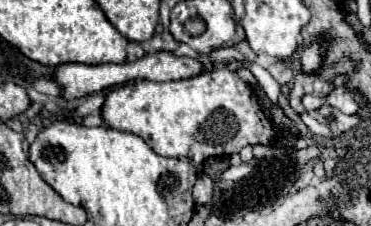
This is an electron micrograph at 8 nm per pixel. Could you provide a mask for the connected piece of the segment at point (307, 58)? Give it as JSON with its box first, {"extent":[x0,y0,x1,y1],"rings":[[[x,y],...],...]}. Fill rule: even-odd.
{"extent":[293,44,323,72],"rings":[[[313,44],[309,48],[301,48],[293,58],[299,58],[299,66],[303,72],[317,72],[323,60],[323,48],[319,44]]]}

